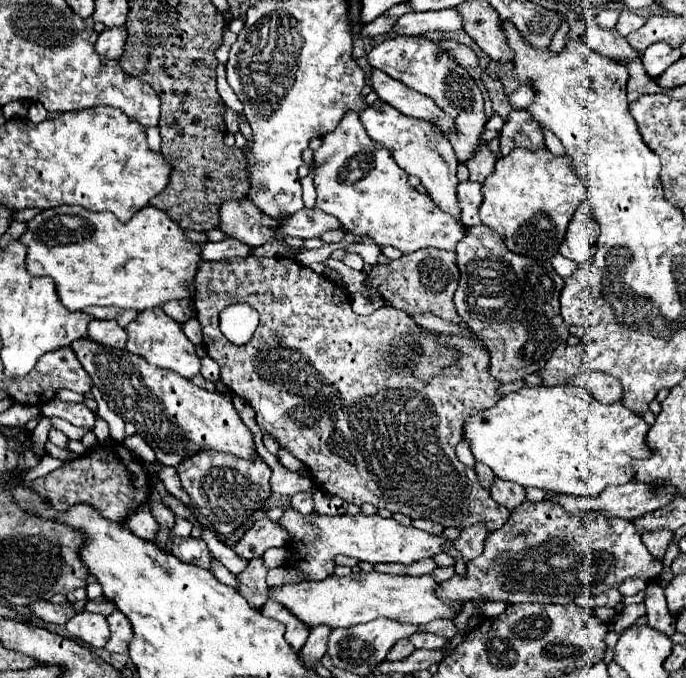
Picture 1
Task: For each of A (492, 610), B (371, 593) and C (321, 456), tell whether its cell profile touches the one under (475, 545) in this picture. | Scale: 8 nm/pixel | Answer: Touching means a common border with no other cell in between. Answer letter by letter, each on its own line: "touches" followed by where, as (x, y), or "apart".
A: apart
B: apart
C: touches (477, 523)

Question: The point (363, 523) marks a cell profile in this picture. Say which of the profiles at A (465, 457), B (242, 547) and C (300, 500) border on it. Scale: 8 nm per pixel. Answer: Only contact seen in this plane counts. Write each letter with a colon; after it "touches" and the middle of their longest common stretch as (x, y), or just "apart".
A: apart
B: touches (285, 530)
C: touches (300, 511)

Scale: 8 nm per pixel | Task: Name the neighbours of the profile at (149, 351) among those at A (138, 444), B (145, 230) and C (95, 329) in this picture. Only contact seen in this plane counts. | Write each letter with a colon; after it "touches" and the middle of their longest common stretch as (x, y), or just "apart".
A: apart
B: touches (149, 308)
C: touches (127, 338)

